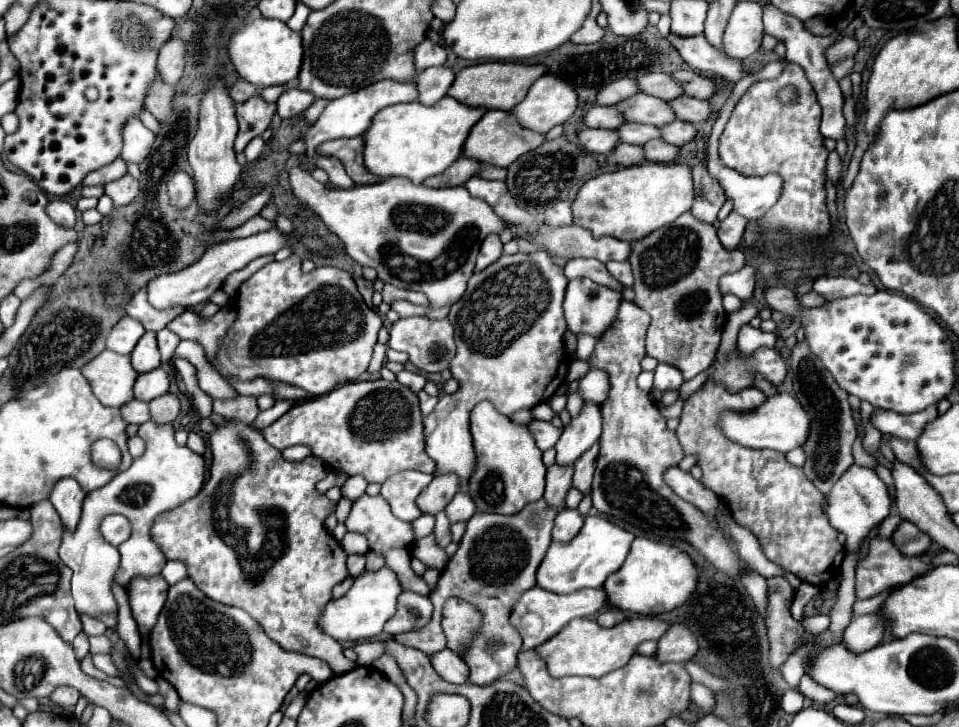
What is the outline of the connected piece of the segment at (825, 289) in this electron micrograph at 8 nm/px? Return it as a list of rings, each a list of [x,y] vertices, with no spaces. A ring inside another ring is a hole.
[[[825,275],[825,277],[815,279],[813,291],[821,293],[827,301],[833,301],[833,299],[849,297],[849,295],[857,295],[857,293],[873,295],[877,289],[875,289],[873,283],[863,285],[857,279],[853,279],[853,277],[843,277],[843,275],[835,275],[833,277],[833,275]]]

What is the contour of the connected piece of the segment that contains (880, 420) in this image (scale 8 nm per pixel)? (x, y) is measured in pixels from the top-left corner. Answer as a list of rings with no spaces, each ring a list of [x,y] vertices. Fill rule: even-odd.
[[[929,407],[925,411],[919,413],[911,413],[911,415],[901,415],[895,411],[883,411],[883,409],[875,409],[869,417],[869,423],[879,429],[881,433],[893,433],[901,439],[909,439],[915,441],[917,435],[921,435],[925,423],[933,421],[937,417],[937,409]]]

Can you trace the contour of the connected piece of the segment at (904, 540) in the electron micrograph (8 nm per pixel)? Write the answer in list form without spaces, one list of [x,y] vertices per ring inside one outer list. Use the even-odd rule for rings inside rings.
[[[903,521],[893,533],[893,543],[897,543],[903,555],[919,555],[929,549],[931,537],[925,531],[921,531],[915,523]]]

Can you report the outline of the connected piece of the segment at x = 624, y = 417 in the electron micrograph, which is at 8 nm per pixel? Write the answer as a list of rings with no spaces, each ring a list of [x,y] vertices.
[[[621,301],[615,321],[609,331],[601,335],[591,355],[591,367],[605,369],[611,381],[609,397],[601,405],[603,433],[599,439],[601,451],[593,477],[593,507],[599,513],[621,519],[659,539],[681,539],[695,547],[715,569],[727,577],[741,579],[747,565],[739,559],[729,539],[725,539],[725,535],[711,525],[709,517],[701,509],[683,501],[663,481],[665,469],[677,465],[685,453],[677,435],[667,431],[665,417],[651,401],[649,393],[637,387],[641,359],[645,357],[645,333],[649,319],[649,313],[641,307]]]

